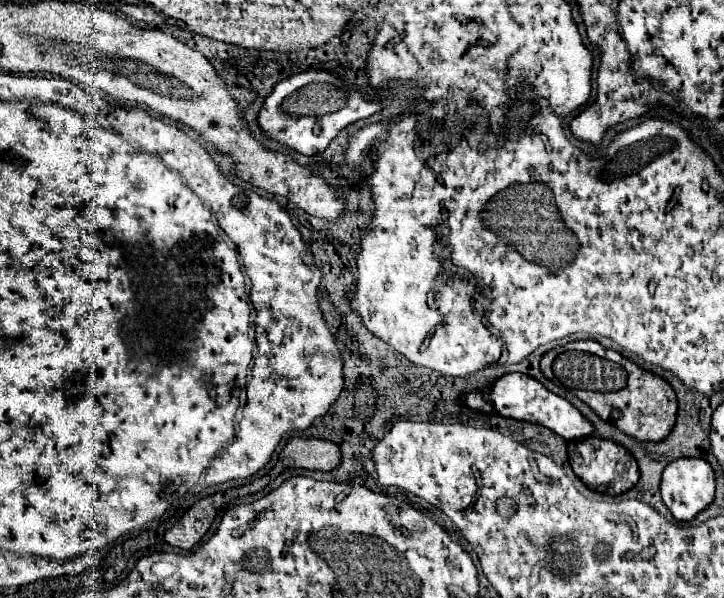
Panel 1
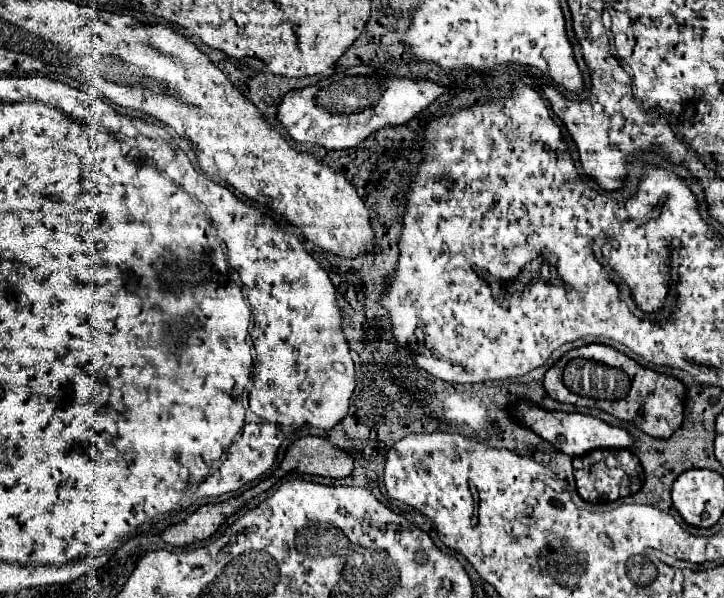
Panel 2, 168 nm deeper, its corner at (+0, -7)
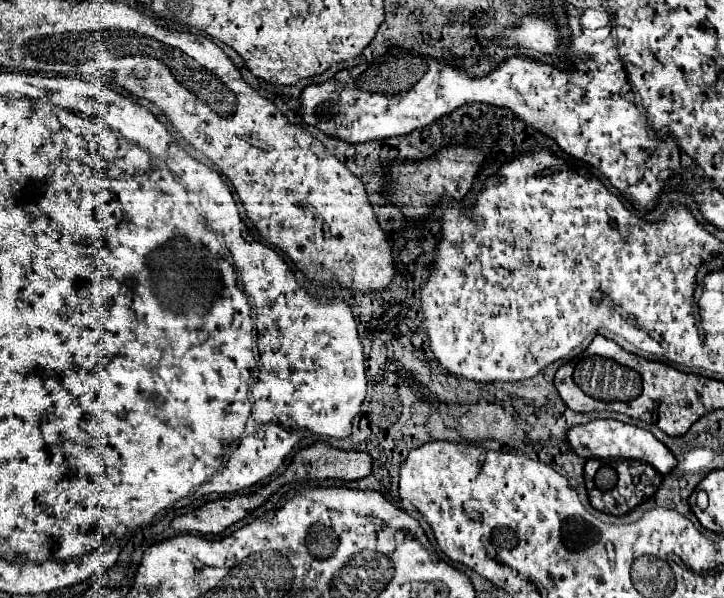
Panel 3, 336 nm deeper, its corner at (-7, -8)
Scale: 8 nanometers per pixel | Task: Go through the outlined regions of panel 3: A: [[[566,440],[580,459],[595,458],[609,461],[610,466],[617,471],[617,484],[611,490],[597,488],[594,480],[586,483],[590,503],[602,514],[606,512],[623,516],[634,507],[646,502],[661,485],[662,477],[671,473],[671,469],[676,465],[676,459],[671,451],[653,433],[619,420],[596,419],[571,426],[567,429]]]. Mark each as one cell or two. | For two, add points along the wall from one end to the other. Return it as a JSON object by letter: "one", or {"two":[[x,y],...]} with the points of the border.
{"A":{"two":[[608,460],[612,458],[638,459],[649,463],[663,475]]}}

